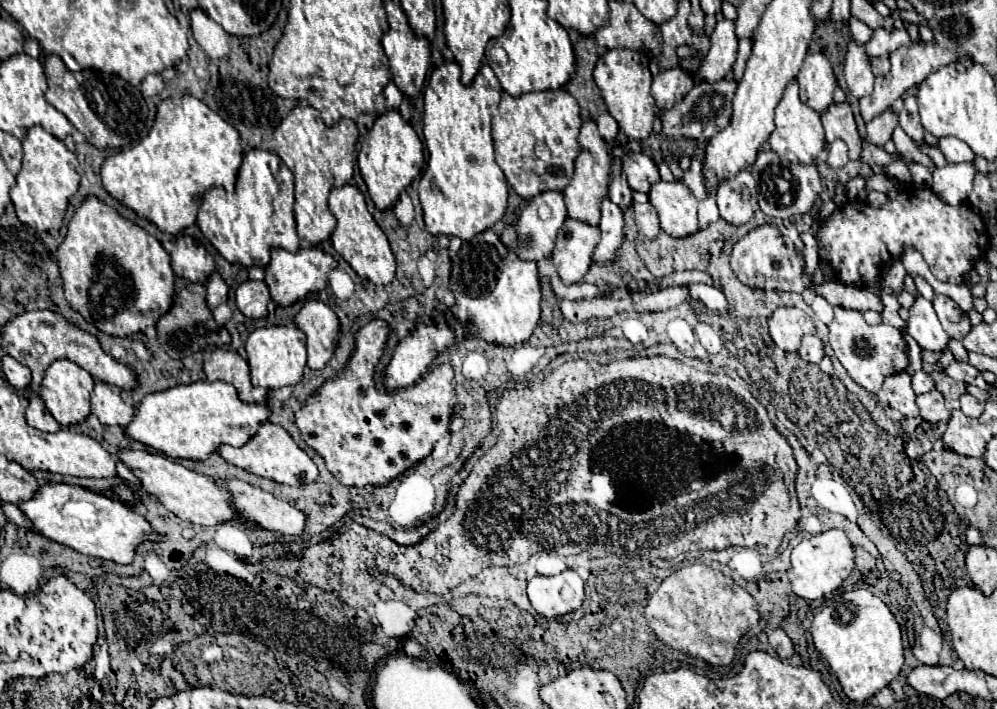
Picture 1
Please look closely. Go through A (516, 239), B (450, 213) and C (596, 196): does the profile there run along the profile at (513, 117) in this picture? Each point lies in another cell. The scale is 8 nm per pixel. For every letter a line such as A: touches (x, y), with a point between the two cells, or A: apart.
A: touches (543, 192)
B: touches (493, 144)
C: touches (575, 156)

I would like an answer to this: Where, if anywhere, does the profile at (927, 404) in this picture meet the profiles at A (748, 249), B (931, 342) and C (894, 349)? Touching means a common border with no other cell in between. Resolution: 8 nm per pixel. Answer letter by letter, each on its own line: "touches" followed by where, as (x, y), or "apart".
A: apart
B: apart
C: apart

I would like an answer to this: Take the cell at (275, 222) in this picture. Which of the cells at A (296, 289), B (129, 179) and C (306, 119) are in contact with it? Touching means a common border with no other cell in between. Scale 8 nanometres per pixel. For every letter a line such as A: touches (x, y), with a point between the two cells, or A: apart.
A: touches (283, 249)
B: touches (236, 175)
C: touches (294, 192)

